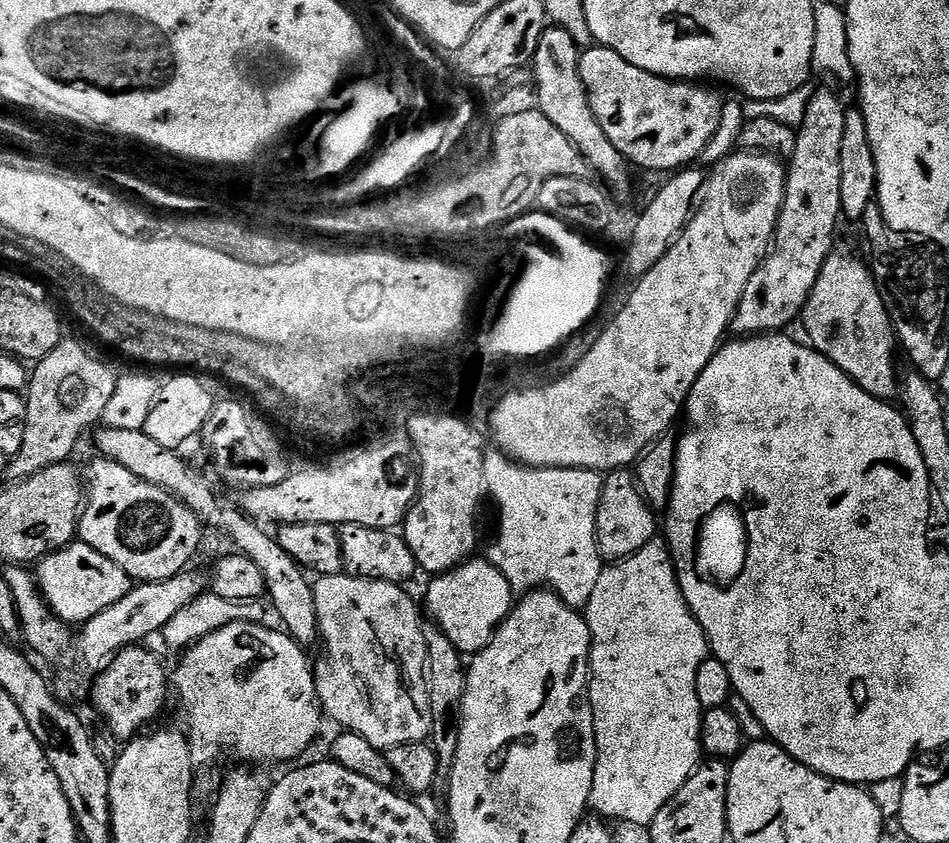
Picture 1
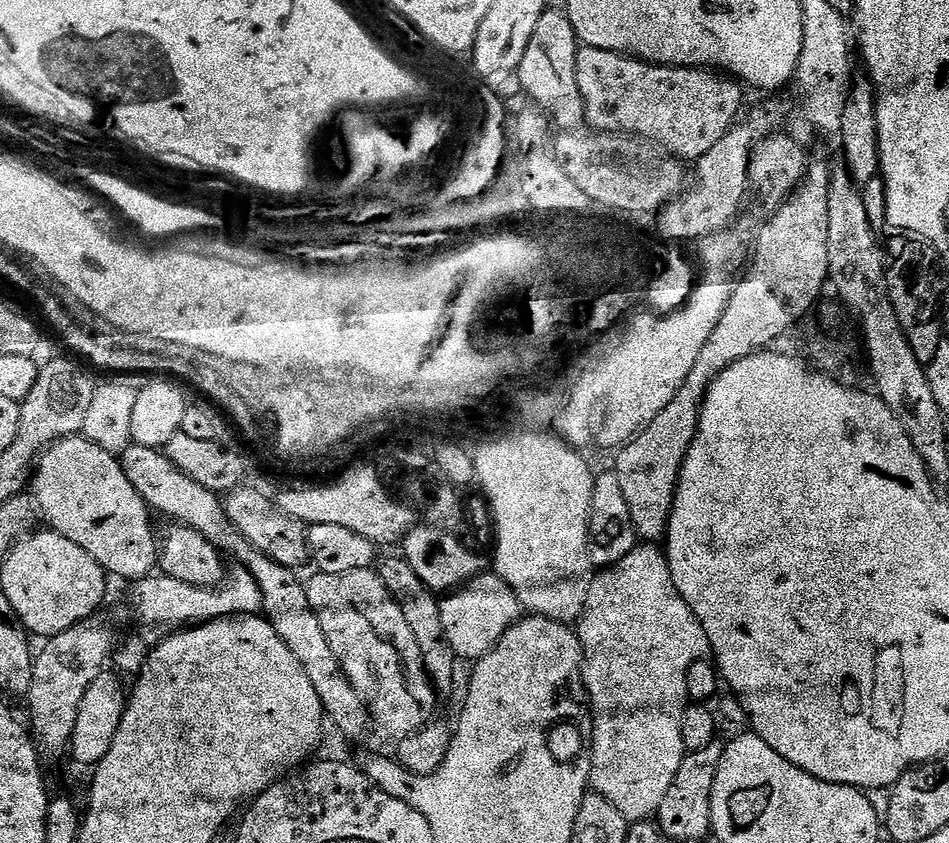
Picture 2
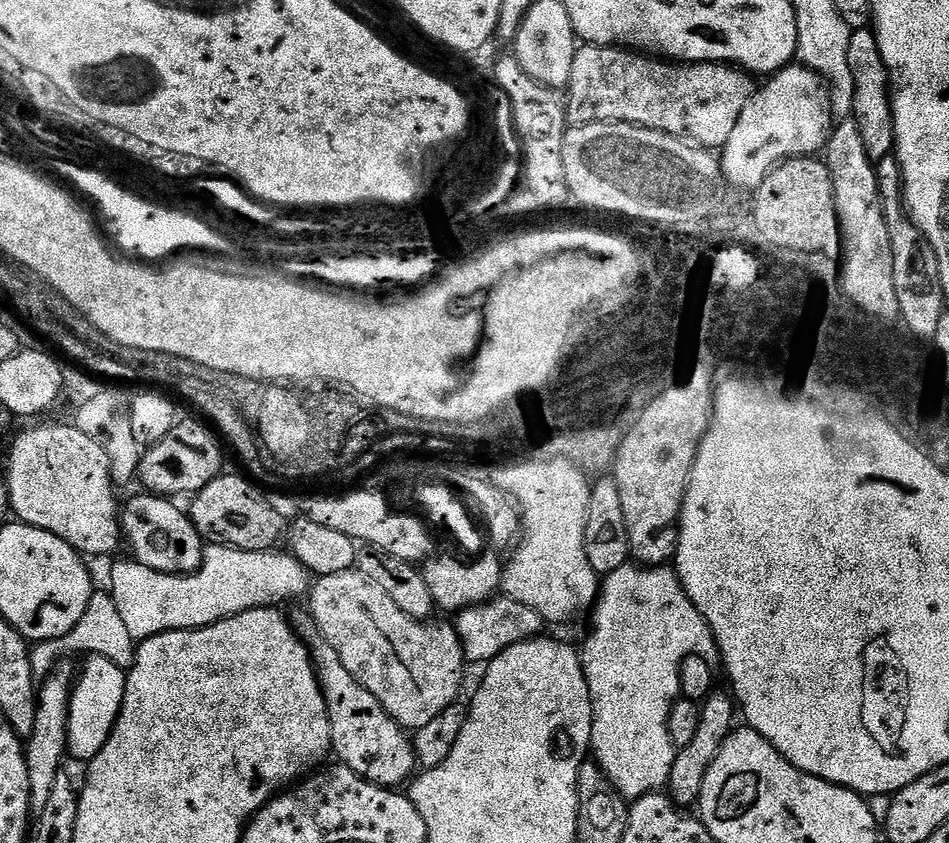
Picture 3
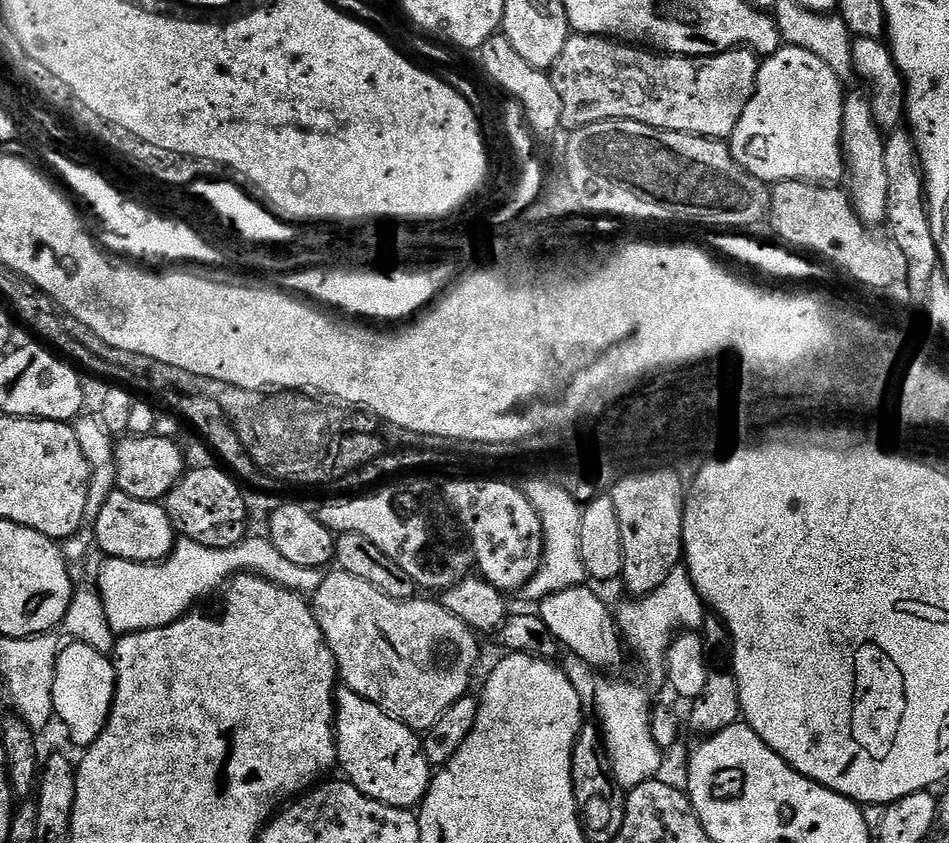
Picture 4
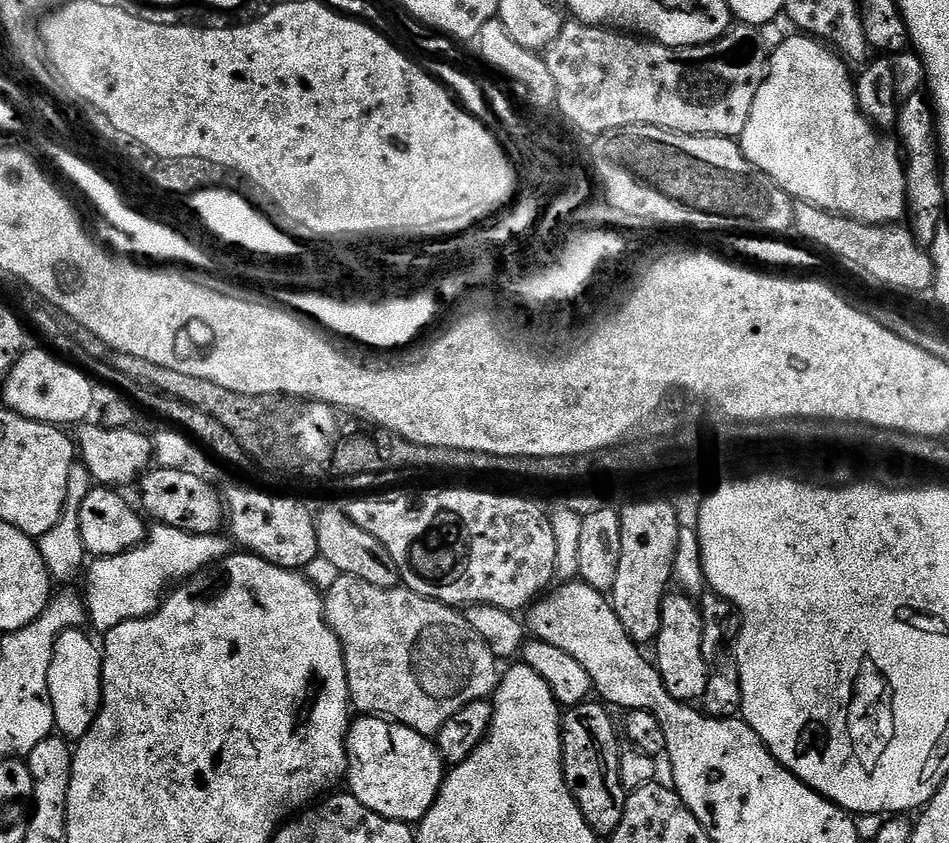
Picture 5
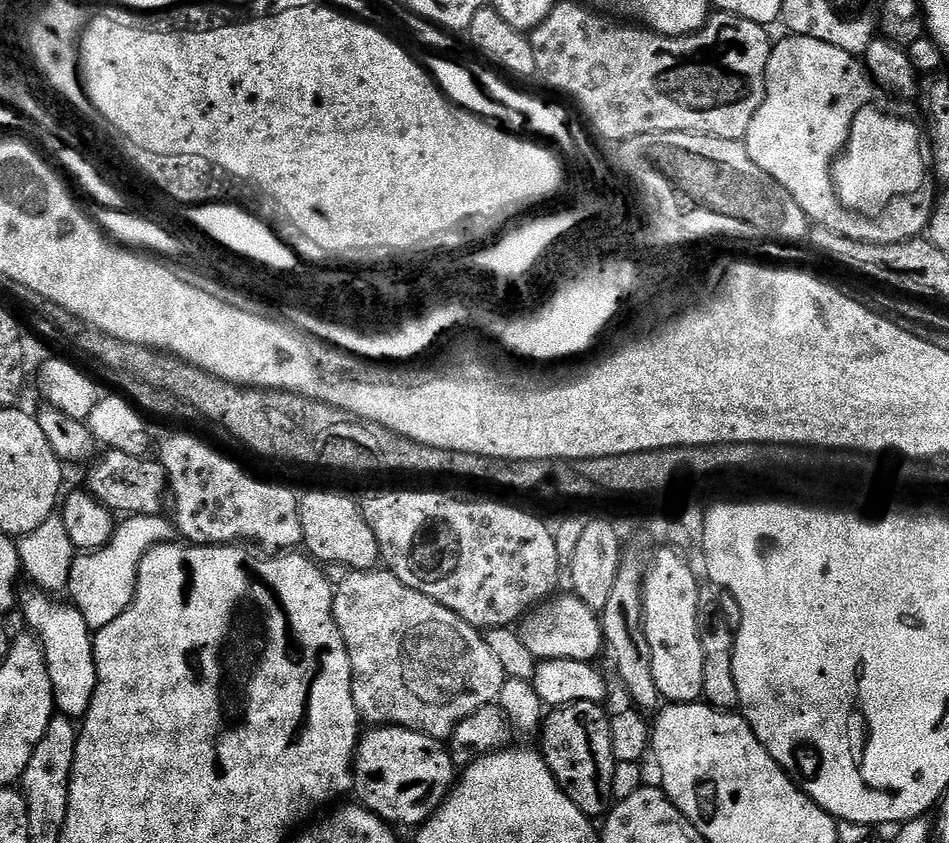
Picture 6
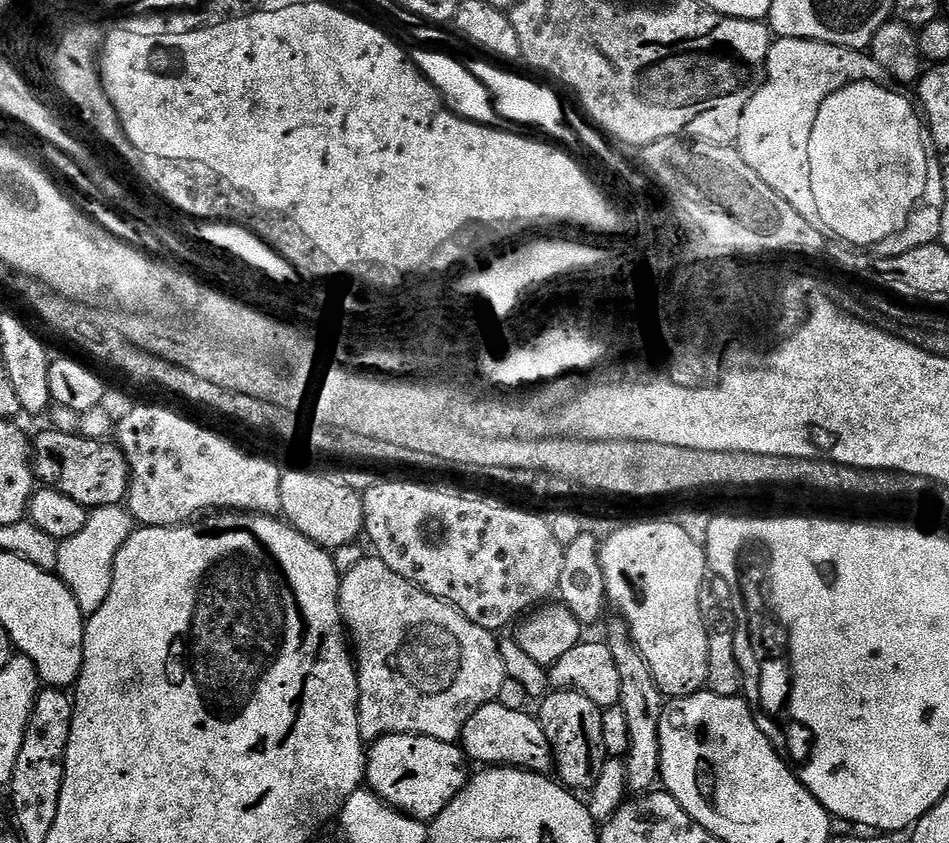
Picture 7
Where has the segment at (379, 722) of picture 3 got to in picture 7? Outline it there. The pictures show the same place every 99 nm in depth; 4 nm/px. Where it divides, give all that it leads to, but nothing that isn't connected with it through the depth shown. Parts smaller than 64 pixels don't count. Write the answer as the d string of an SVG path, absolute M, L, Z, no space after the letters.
M390 734L371 741L364 761L364 779L367 787L387 801L389 805L405 812L413 820L430 822L468 784L470 761L459 743L447 744L429 736Z

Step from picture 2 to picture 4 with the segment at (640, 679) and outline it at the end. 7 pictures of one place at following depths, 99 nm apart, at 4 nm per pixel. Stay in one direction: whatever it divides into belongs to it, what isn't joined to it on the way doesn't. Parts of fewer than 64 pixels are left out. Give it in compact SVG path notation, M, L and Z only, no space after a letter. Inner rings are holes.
M681 566L672 571L670 578L666 578L658 590L639 598L628 598L620 612L618 608L615 617L627 647L631 651L633 648L646 663L659 665L668 655L668 647L679 633L703 629L704 612L706 605L696 593L687 567ZM604 680L596 688L596 716L598 727L604 733L604 745L610 758L612 767L612 779L625 790L631 790L642 786L642 782L655 780L661 775L660 763L663 762L665 753L654 742L652 737L652 710L654 701L648 697L644 688L636 684L627 684L624 680Z

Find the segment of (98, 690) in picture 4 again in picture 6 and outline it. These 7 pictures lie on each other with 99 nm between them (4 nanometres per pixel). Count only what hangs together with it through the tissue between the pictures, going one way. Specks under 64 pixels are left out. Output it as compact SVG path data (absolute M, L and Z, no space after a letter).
M31 590L19 597L19 611L24 611L24 620L29 624L31 631L34 633L40 645L44 647L44 657L46 658L46 666L50 674L50 682L52 683L52 696L56 700L56 708L63 715L69 718L83 717L87 712L90 704L90 698L94 692L96 685L96 667L94 666L94 650L92 649L93 629L86 626L86 618L82 618L82 614L71 603L53 598L46 591Z

